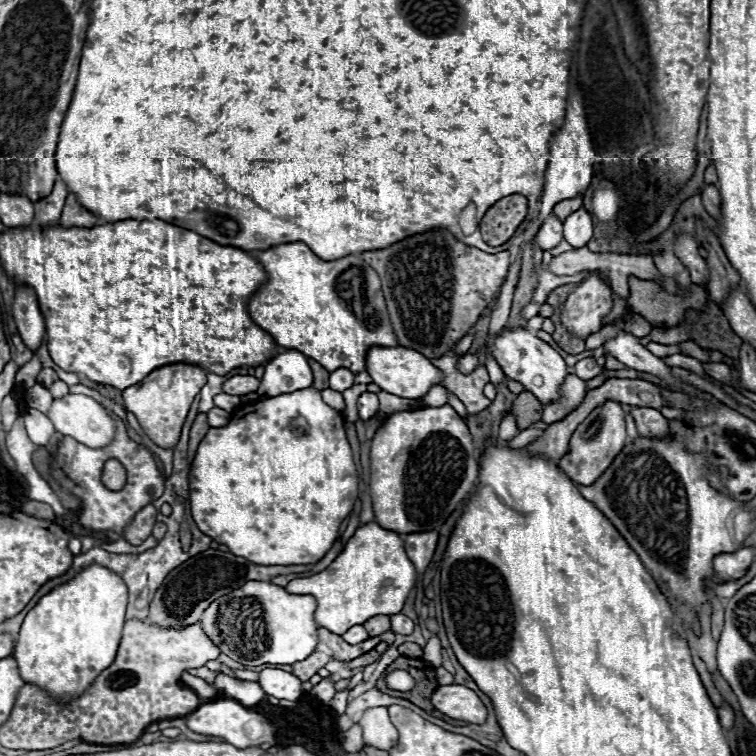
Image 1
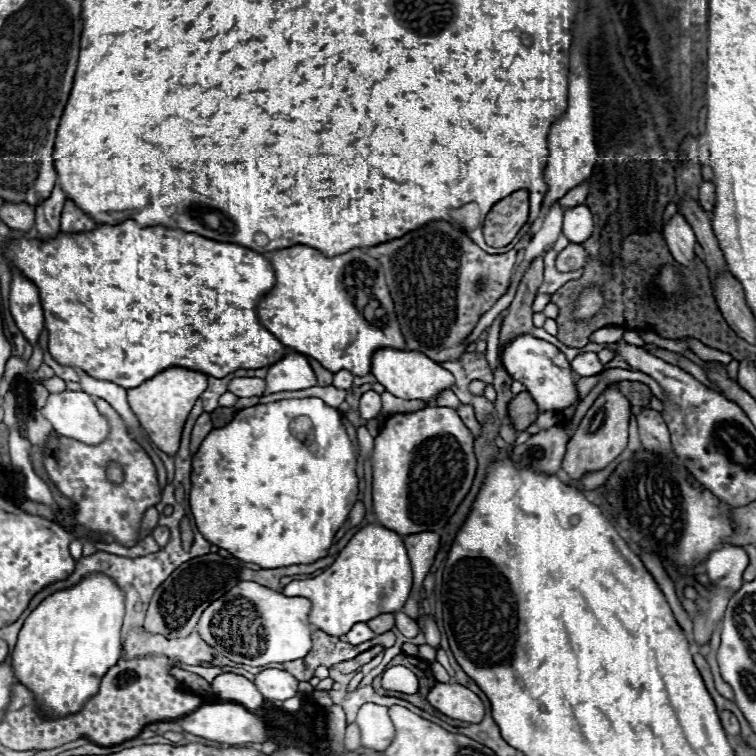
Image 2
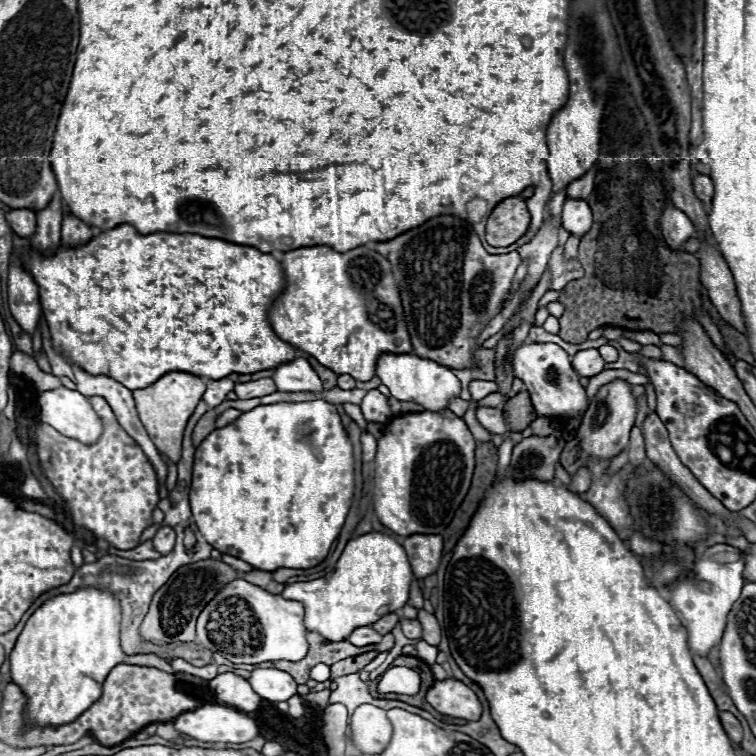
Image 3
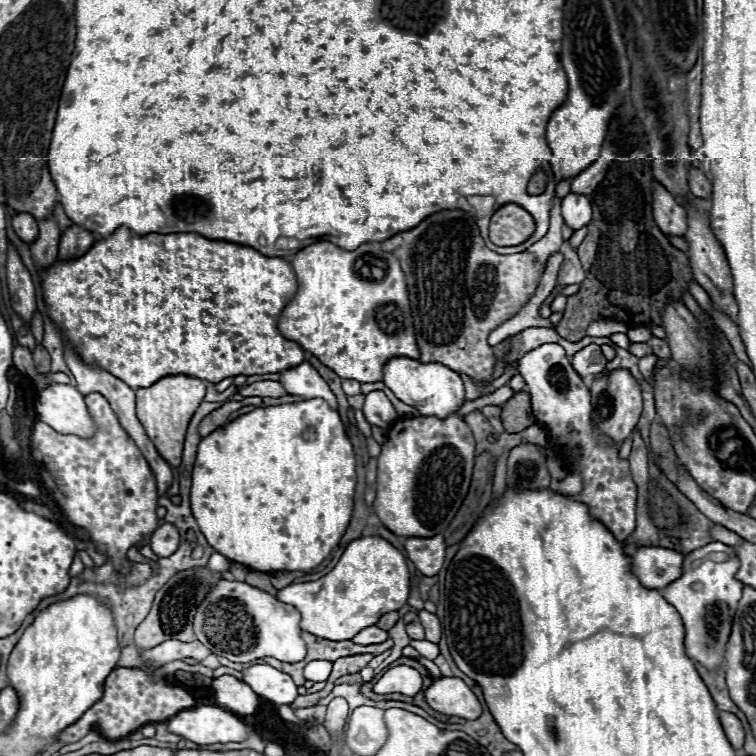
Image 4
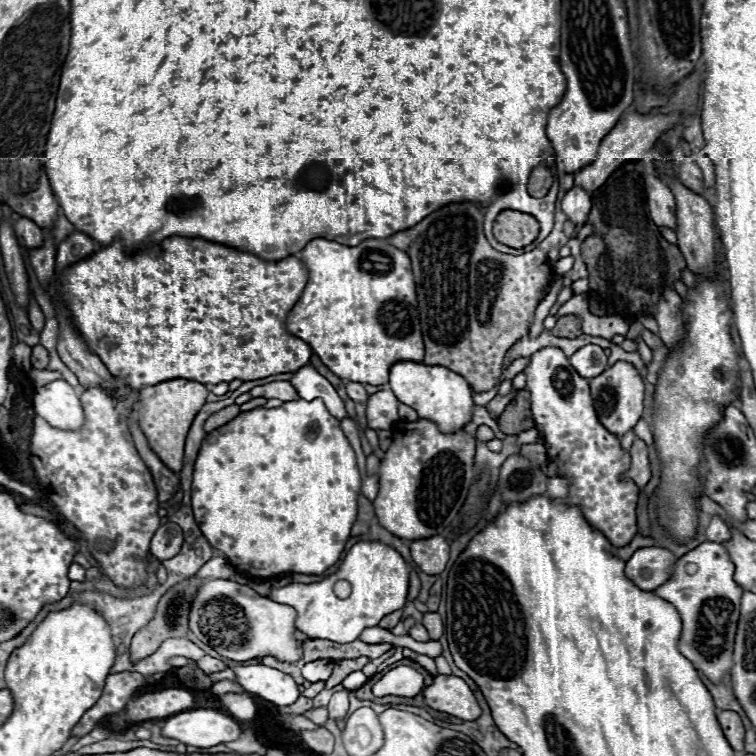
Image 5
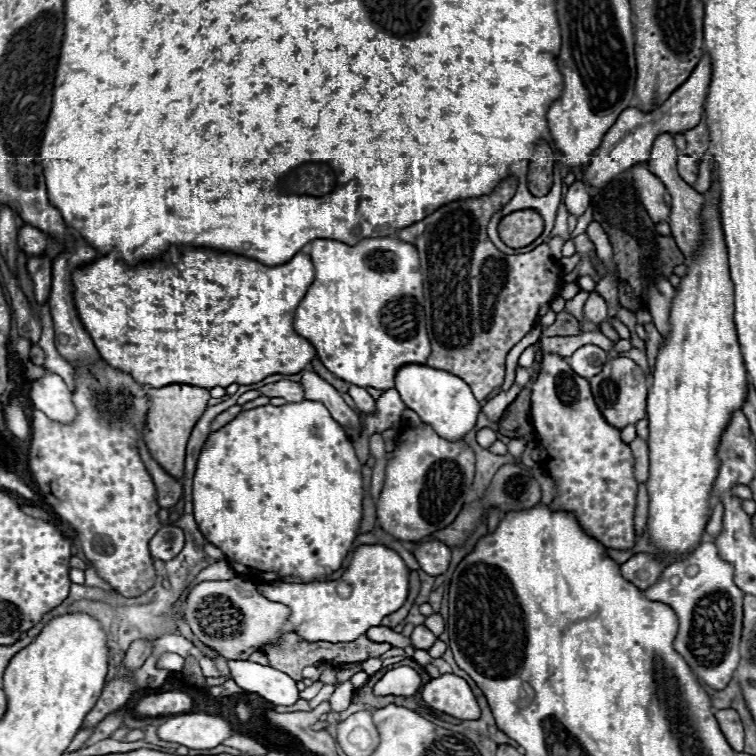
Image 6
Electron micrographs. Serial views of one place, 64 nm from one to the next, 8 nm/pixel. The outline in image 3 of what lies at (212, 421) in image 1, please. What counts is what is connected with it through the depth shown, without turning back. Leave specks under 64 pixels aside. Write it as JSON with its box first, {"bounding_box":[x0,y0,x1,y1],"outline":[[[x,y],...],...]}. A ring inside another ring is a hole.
{"bounding_box":[216,408,242,428],"outline":[[[230,408],[225,410],[216,420],[216,427],[223,428],[224,426],[230,424],[236,418],[238,418],[242,414],[242,411]]]}

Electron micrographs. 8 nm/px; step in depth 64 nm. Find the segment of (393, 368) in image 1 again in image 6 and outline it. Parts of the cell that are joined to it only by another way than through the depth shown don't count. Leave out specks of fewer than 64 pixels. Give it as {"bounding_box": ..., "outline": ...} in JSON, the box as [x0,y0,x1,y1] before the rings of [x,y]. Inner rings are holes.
{"bounding_box":[394,364,482,440],"outline":[[[406,364],[398,368],[394,376],[394,388],[398,390],[402,402],[414,410],[422,422],[430,424],[442,438],[448,440],[464,438],[474,428],[478,412],[482,408],[462,378],[424,364]]]}

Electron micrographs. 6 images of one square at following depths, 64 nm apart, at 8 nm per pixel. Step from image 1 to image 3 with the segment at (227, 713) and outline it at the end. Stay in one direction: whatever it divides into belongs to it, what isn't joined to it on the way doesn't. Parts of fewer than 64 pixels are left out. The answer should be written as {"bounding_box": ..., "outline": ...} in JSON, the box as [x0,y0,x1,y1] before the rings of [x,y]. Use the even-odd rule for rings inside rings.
{"bounding_box":[174,704,260,744],"outline":[[[204,704],[192,712],[184,712],[174,718],[174,728],[202,742],[240,744],[260,736],[254,718],[222,704]]]}

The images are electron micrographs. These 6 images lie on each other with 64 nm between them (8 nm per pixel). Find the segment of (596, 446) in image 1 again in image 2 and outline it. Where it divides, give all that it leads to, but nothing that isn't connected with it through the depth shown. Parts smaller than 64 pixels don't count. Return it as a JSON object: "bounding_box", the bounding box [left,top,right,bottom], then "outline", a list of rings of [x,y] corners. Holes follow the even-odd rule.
{"bounding_box":[562,388,630,480],"outline":[[[614,388],[606,390],[596,398],[592,408],[584,414],[578,430],[568,442],[566,456],[562,460],[562,470],[572,480],[582,480],[586,472],[604,470],[610,462],[614,462],[628,442],[628,418],[630,418],[630,402]]]}

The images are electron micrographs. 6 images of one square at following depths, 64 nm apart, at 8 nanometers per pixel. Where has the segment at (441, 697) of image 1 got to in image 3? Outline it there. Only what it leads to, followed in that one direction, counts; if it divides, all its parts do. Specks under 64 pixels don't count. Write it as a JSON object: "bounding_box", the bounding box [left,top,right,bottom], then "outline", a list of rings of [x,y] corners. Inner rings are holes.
{"bounding_box":[426,680,482,722],"outline":[[[442,680],[426,692],[426,700],[446,716],[476,722],[482,716],[482,704],[478,696],[460,680]]]}

